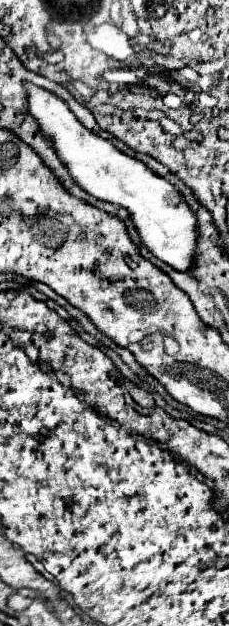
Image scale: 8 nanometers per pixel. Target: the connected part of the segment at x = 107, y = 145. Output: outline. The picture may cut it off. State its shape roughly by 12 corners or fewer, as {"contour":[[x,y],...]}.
{"contour":[[22,82],[28,114],[90,196],[126,208],[180,272],[196,218],[168,180]]}

